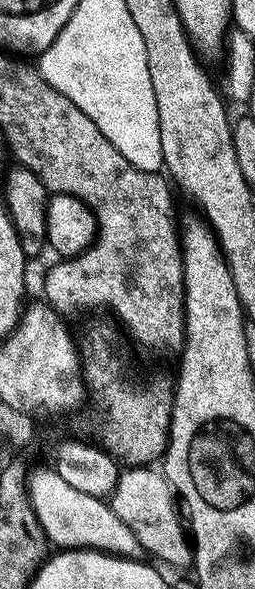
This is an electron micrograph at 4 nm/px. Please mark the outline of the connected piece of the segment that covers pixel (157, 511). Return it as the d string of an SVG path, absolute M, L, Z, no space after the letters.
M134 466L123 471L112 495L112 507L120 522L136 534L143 553L151 552L156 559L174 568L193 569L194 549L180 515L180 501L165 475L154 471L158 470L150 466Z

